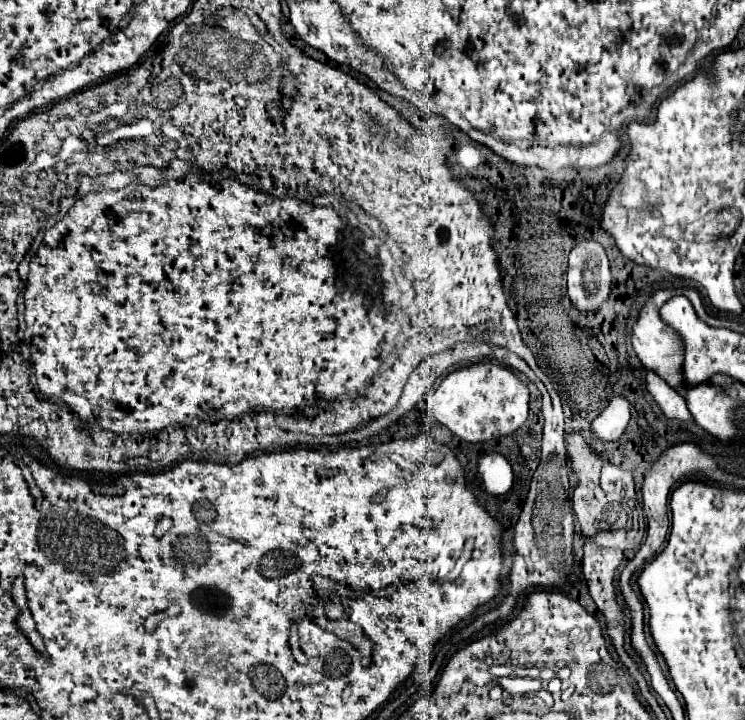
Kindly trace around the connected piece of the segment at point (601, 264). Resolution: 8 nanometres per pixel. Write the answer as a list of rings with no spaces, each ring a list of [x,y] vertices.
[[[578,241],[568,257],[568,297],[580,311],[598,311],[610,293],[610,265],[598,241]]]

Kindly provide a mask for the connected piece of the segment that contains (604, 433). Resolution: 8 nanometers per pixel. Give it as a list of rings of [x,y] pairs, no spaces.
[[[614,397],[610,405],[590,423],[596,441],[618,441],[630,421],[630,403],[624,397]]]

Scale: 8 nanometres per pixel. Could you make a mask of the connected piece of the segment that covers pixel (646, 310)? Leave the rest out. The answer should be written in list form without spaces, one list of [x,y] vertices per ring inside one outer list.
[[[658,289],[650,295],[650,299],[640,309],[640,315],[632,327],[630,341],[632,341],[632,349],[636,351],[636,355],[644,367],[648,367],[648,369],[656,371],[660,377],[668,379],[668,383],[672,383],[672,387],[684,389],[684,387],[680,387],[680,385],[684,385],[682,377],[680,377],[682,375],[682,357],[684,357],[682,341],[670,327],[664,327],[664,323],[658,319],[658,311],[660,311],[662,303],[666,303],[674,295],[676,295],[676,291],[672,291],[672,289]]]

